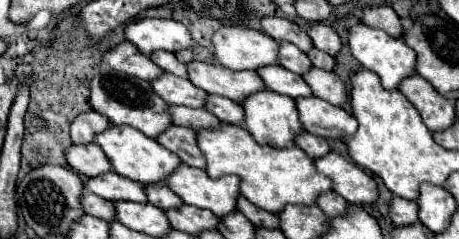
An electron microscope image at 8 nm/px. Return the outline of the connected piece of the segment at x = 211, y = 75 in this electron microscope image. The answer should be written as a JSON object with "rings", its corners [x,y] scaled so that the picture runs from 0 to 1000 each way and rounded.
{"rings":[[[412,259],[407,268],[412,335],[447,377],[451,393],[477,393],[508,427],[525,427],[551,385],[577,377],[569,351],[569,326],[560,326],[560,301],[551,293],[499,293],[477,268],[451,268],[451,259]]]}

